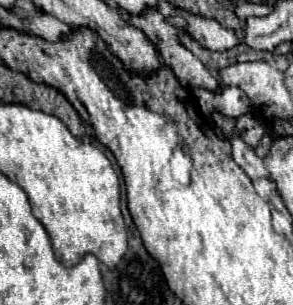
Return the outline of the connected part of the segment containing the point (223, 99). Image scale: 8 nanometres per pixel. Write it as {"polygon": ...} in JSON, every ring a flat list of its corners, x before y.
{"polygon":[[220,87,216,91,194,89,194,97,196,97,196,103,198,103,202,115,206,115,206,117,210,117,212,111,218,111,224,117,236,119,250,111,248,97,244,97,244,91,236,89,236,87]]}

